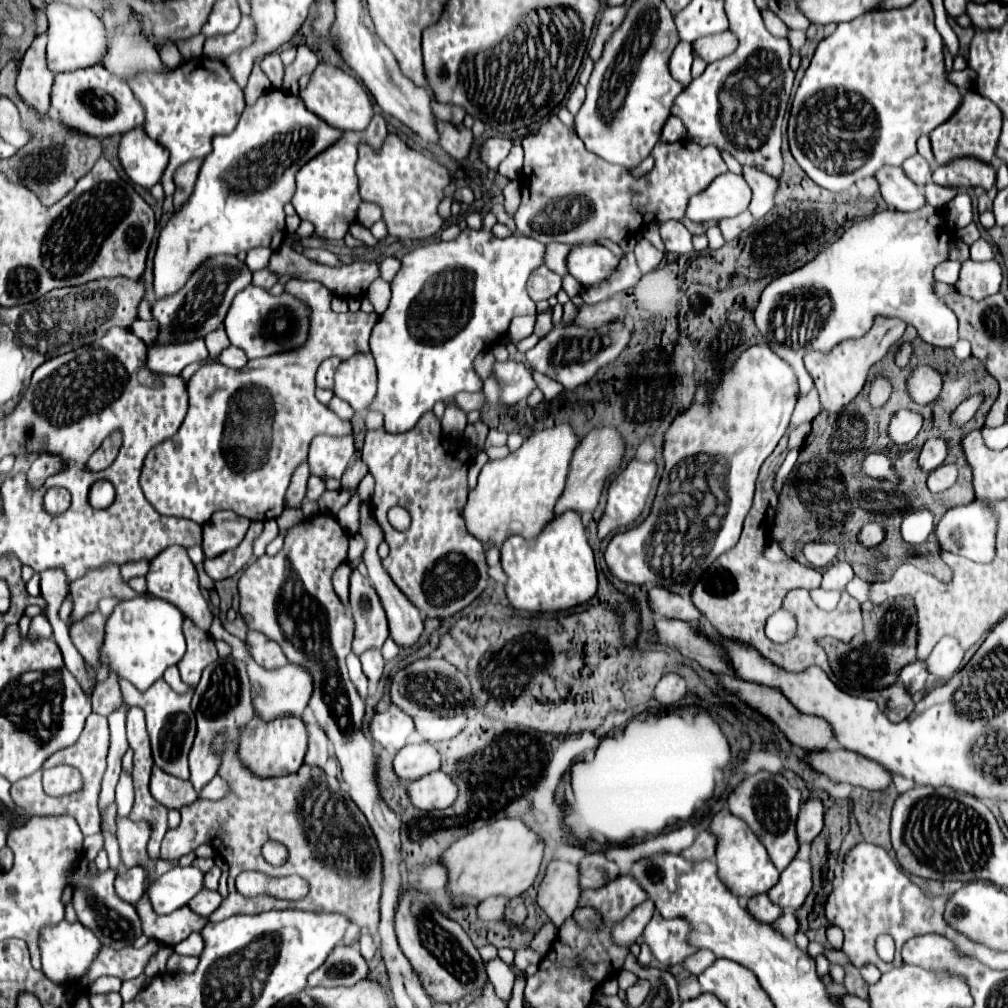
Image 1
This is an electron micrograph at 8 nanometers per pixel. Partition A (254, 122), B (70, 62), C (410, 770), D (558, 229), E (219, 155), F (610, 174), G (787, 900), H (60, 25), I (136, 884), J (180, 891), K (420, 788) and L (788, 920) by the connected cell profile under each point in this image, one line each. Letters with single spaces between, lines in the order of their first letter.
A E
B H
C
D F
G
I
J
K
L

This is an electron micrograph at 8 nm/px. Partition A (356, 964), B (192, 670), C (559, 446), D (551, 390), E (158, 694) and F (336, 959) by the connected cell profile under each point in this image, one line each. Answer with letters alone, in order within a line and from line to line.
A F
B
C
D
E

